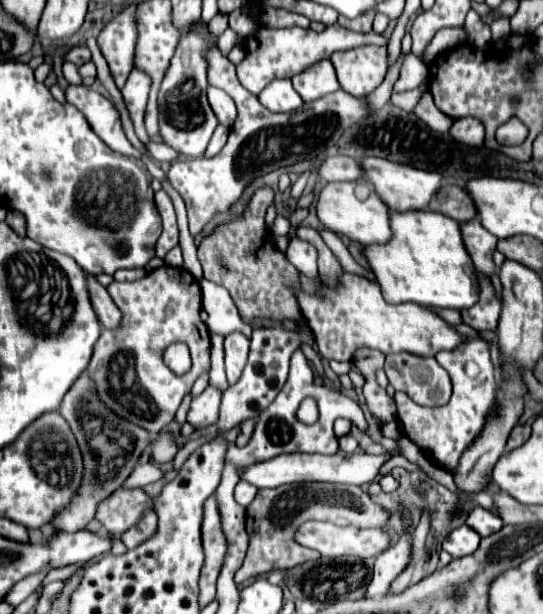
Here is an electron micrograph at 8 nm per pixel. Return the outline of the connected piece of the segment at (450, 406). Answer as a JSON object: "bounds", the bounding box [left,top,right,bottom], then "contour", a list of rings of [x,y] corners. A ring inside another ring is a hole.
{"bounds":[394,339,498,471],"contour":[[[474,339],[458,345],[452,351],[442,351],[436,355],[436,361],[448,371],[452,379],[452,397],[442,407],[422,407],[408,399],[406,393],[398,391],[394,395],[398,407],[398,419],[404,425],[406,437],[412,439],[420,449],[430,453],[434,461],[446,471],[454,471],[462,451],[478,437],[486,417],[494,413],[498,401],[498,381],[496,369],[490,361],[490,341]]]}

